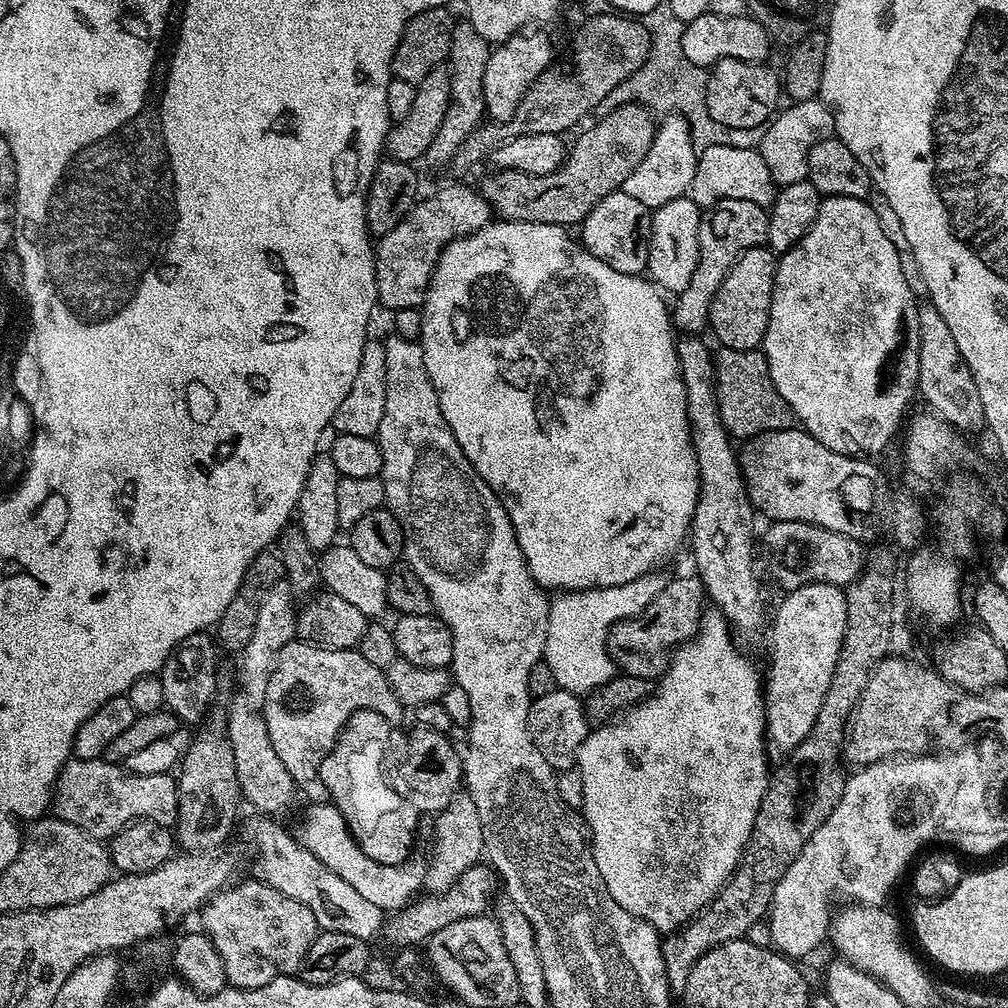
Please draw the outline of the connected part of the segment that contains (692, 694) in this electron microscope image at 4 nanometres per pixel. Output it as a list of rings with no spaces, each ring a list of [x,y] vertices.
[[[719,610],[705,611],[701,615],[700,628],[695,636],[671,653],[664,675],[659,677],[654,691],[645,700],[619,713],[608,723],[593,727],[576,755],[575,767],[582,774],[582,820],[590,833],[590,847],[598,866],[598,874],[602,874],[602,882],[610,898],[614,898],[614,902],[618,902],[622,910],[646,921],[661,934],[671,934],[676,929],[683,928],[716,897],[726,881],[731,880],[732,871],[738,866],[742,850],[750,838],[758,806],[768,789],[770,767],[768,768],[769,749],[766,747],[762,676],[761,673],[760,676],[756,673],[755,666],[732,645],[731,635],[733,636],[730,625]]]

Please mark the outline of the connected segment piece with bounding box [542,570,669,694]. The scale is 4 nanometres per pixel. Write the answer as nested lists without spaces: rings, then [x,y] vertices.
[[[653,570],[626,582],[622,586],[610,586],[609,588],[582,588],[579,590],[564,590],[559,593],[560,596],[551,601],[548,606],[548,625],[546,626],[546,646],[542,663],[550,666],[554,673],[554,682],[557,689],[566,692],[575,692],[577,694],[587,694],[593,692],[598,686],[610,682],[613,676],[617,675],[618,669],[608,656],[608,632],[620,620],[632,620],[658,594],[662,594],[664,587],[668,585],[669,577],[663,576],[660,570]]]

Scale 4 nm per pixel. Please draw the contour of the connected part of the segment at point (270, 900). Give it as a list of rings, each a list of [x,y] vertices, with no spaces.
[[[255,878],[221,888],[207,904],[203,905],[199,916],[204,923],[203,931],[214,942],[222,958],[228,984],[233,988],[266,986],[266,982],[279,976],[299,973],[300,964],[306,958],[310,946],[316,941],[318,935],[316,919],[310,909],[302,906],[302,902],[294,902],[294,898],[286,898],[286,894],[274,890],[269,884],[263,884],[261,880]]]

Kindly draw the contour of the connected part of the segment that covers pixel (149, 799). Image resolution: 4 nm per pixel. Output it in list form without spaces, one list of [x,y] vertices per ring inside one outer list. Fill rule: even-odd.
[[[69,759],[54,789],[54,812],[59,819],[78,826],[87,836],[104,842],[117,836],[136,819],[150,819],[165,826],[176,823],[179,785],[171,773],[134,775],[106,759]]]

